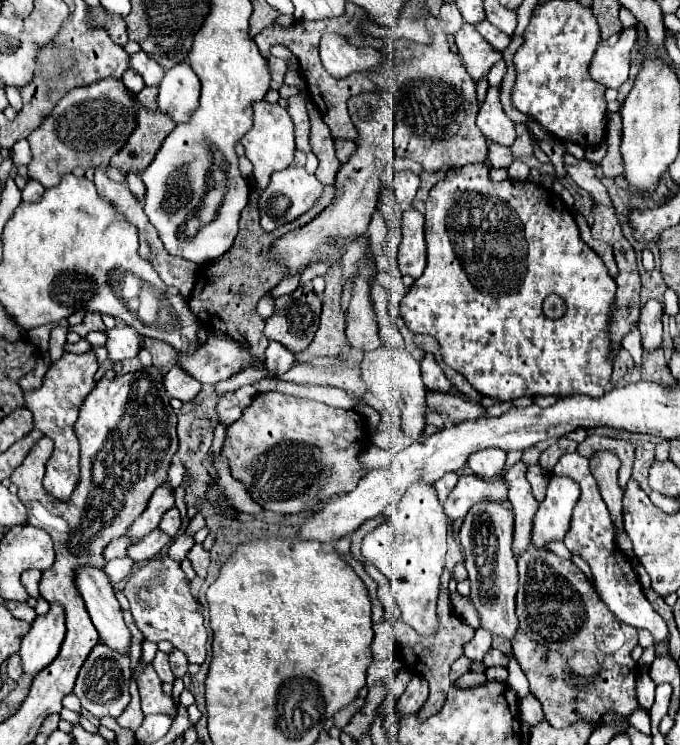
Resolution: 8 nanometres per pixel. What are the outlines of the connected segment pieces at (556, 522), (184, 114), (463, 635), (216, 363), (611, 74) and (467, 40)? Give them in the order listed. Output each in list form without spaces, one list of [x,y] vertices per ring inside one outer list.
[[[551,475],[545,501],[541,501],[537,515],[533,519],[533,537],[531,543],[543,547],[549,541],[563,539],[569,531],[571,511],[579,501],[579,485],[571,477]]]
[[[187,61],[169,69],[159,83],[159,111],[175,119],[175,123],[185,123],[191,119],[199,103],[199,79],[191,71]]]
[[[439,589],[439,623],[441,623],[441,631],[437,635],[433,635],[433,637],[411,637],[411,627],[405,627],[405,623],[401,623],[401,619],[421,634],[421,615],[397,615],[393,619],[393,623],[395,623],[395,639],[401,645],[401,653],[403,653],[407,671],[423,675],[427,679],[427,683],[429,683],[429,699],[427,699],[425,707],[419,711],[419,719],[427,719],[427,717],[435,715],[443,707],[445,695],[447,695],[447,691],[451,687],[449,669],[451,669],[453,661],[463,655],[463,645],[475,635],[475,629],[469,627],[451,609],[447,589]]]
[[[211,333],[207,343],[191,353],[177,353],[175,365],[185,369],[193,379],[203,385],[215,385],[229,379],[233,373],[249,367],[251,355],[231,343],[221,333]]]
[[[625,29],[619,37],[619,43],[615,43],[613,47],[603,43],[599,45],[593,63],[591,63],[591,79],[595,79],[597,83],[611,87],[611,89],[619,89],[627,77],[629,77],[629,53],[631,47],[635,45],[635,29]]]
[[[469,23],[455,35],[455,45],[457,55],[473,83],[479,83],[483,77],[487,77],[491,67],[503,59],[501,51],[489,47],[489,43],[485,43],[485,39],[481,39],[477,29]]]

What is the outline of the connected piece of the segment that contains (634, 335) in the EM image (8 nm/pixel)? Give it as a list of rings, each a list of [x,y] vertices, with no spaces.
[[[637,323],[633,325],[633,331],[629,331],[629,333],[621,339],[621,347],[631,353],[635,365],[639,366],[641,364],[643,347],[641,347],[641,333],[639,333],[639,329],[637,329]]]

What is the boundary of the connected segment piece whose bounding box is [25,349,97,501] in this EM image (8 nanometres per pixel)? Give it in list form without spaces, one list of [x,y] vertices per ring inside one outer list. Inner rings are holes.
[[[89,349],[87,353],[81,353],[81,355],[63,353],[61,359],[55,361],[49,367],[49,371],[45,373],[41,389],[25,393],[27,409],[33,413],[33,419],[35,419],[35,429],[43,431],[43,435],[47,435],[55,441],[55,451],[47,463],[47,473],[45,473],[43,485],[53,497],[57,497],[61,501],[69,499],[69,495],[73,493],[73,489],[77,485],[79,443],[77,443],[77,435],[73,431],[73,423],[77,421],[83,399],[95,387],[95,373],[97,373],[97,357],[95,357],[93,349]]]

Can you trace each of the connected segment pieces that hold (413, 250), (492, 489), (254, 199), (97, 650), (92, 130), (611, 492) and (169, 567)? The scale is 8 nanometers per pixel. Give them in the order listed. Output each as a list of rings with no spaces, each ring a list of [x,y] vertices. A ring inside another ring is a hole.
[[[415,209],[403,211],[403,241],[399,251],[399,265],[403,275],[411,275],[413,279],[421,277],[427,263],[427,247],[425,247],[425,219]]]
[[[461,477],[443,507],[449,519],[459,519],[459,517],[465,517],[475,503],[481,503],[481,501],[499,503],[505,499],[507,499],[505,479],[483,481],[477,477]]]
[[[259,101],[253,105],[253,127],[241,137],[245,147],[245,157],[253,163],[253,175],[256,179],[254,194],[251,194],[251,203],[257,203],[263,194],[263,189],[269,185],[269,177],[275,171],[283,171],[293,163],[295,153],[295,135],[293,135],[293,121],[279,103],[271,105],[267,101]]]
[[[99,643],[97,647],[93,647],[87,661],[83,663],[83,667],[77,675],[77,683],[75,683],[73,693],[79,697],[81,707],[87,709],[91,715],[95,715],[99,719],[105,717],[105,715],[117,719],[131,701],[129,677],[131,677],[129,655],[117,655],[117,651],[109,651],[109,647]]]
[[[105,79],[93,85],[71,89],[53,109],[51,117],[41,129],[29,135],[33,161],[29,163],[29,177],[43,187],[55,187],[65,173],[75,167],[99,169],[107,167],[109,159],[119,153],[133,129],[137,127],[135,95],[121,79]]]
[[[597,451],[589,459],[589,469],[591,475],[595,477],[601,497],[607,503],[613,521],[615,521],[615,531],[621,531],[621,499],[623,499],[623,489],[617,483],[617,471],[619,471],[619,457],[613,451]]]
[[[157,557],[147,561],[139,571],[129,575],[127,585],[123,589],[125,597],[131,603],[133,619],[147,641],[171,641],[175,649],[183,651],[189,663],[201,665],[205,661],[205,641],[207,631],[203,625],[201,605],[189,591],[189,581],[181,571],[179,563],[171,557]]]

